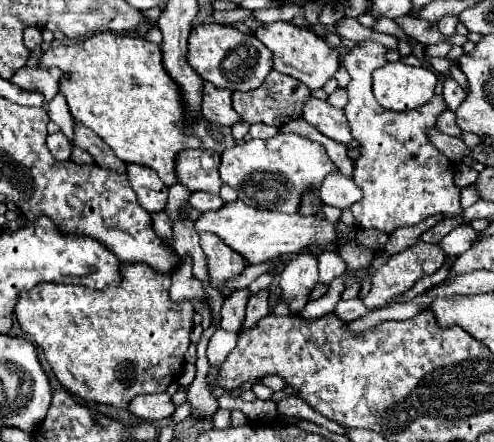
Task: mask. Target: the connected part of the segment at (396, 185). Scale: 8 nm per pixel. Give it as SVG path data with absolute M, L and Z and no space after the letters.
M358 43L344 55L342 65L352 77L346 87L350 101L344 113L360 149L360 157L354 161L354 181L364 191L362 201L354 203L350 211L360 229L376 229L390 235L402 225L412 227L432 215L442 215L444 219L460 217L464 209L460 207L460 187L454 183L454 167L428 137L430 131L440 131L436 119L448 109L444 97L434 95L426 105L404 113L384 109L372 93L372 73L386 63L384 53L386 47L380 43Z

